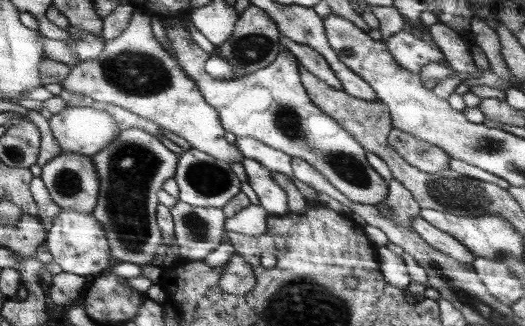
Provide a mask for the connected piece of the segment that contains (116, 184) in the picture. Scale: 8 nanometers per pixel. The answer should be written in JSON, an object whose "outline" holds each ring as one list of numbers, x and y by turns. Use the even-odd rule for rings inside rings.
{"outline":[[141,128,121,130,106,150,93,155,102,180,99,206,94,213,106,228,116,262,133,262,139,266,152,260,160,238,156,224,156,206,162,184,172,179,179,165,179,155,170,151,156,136]]}

